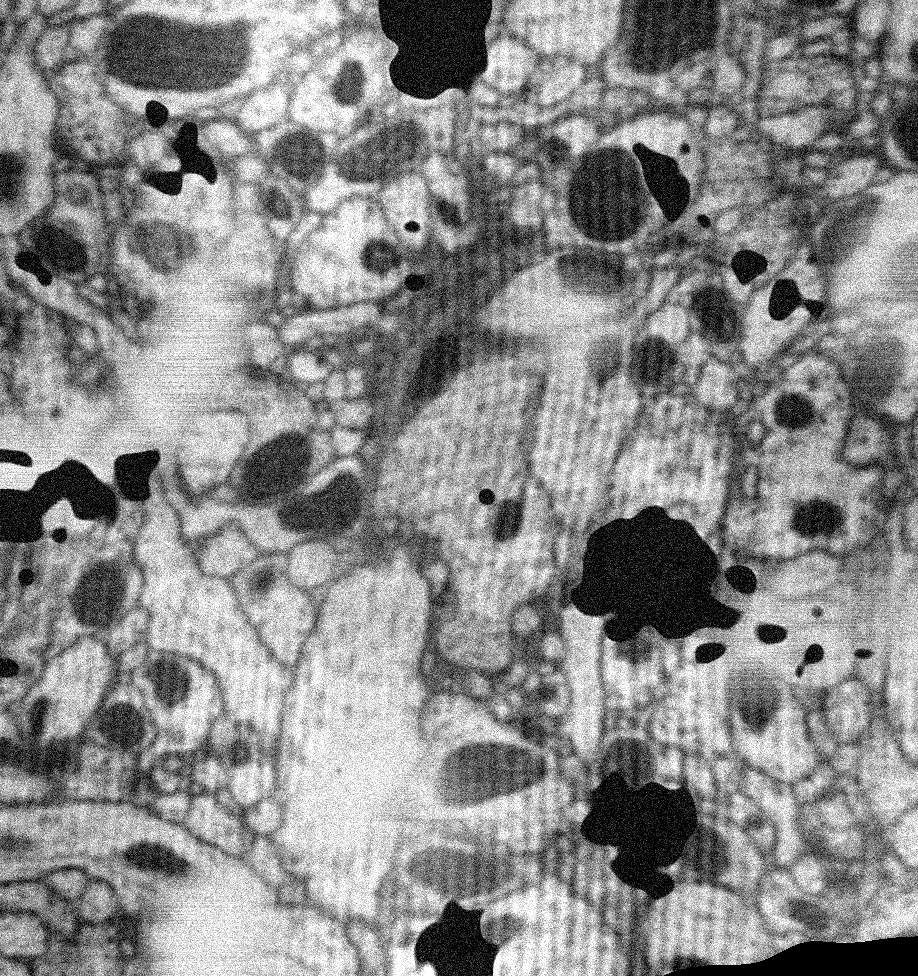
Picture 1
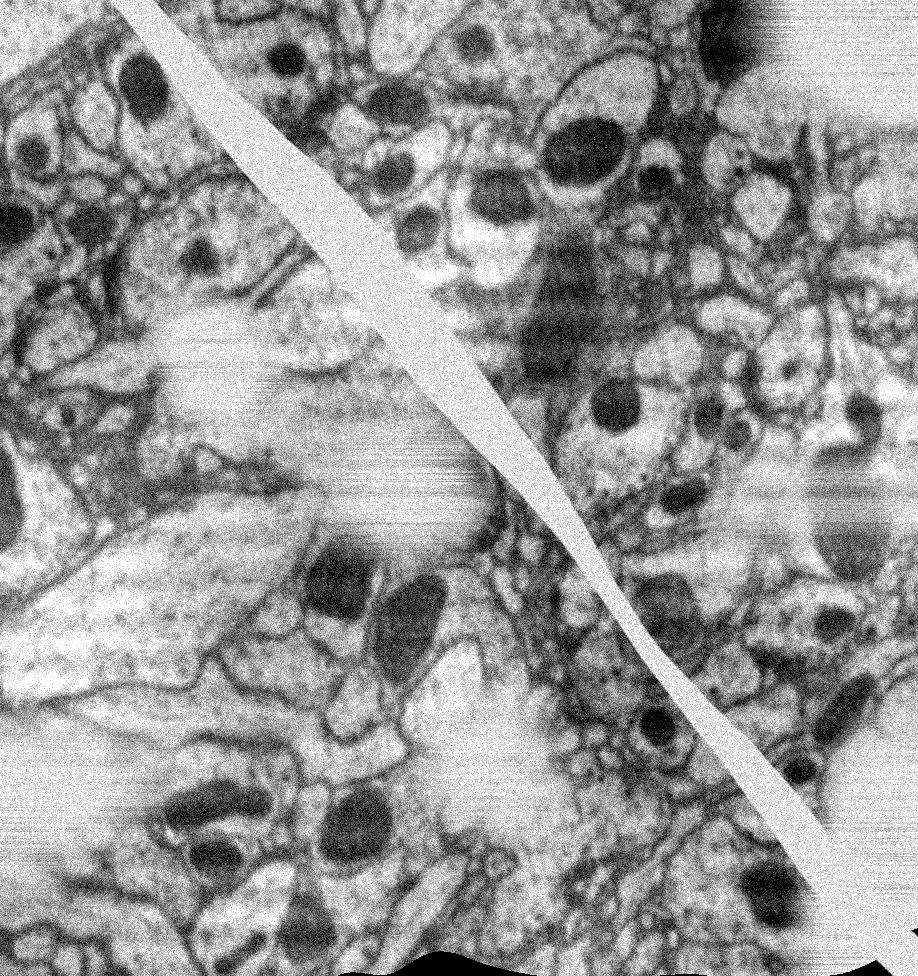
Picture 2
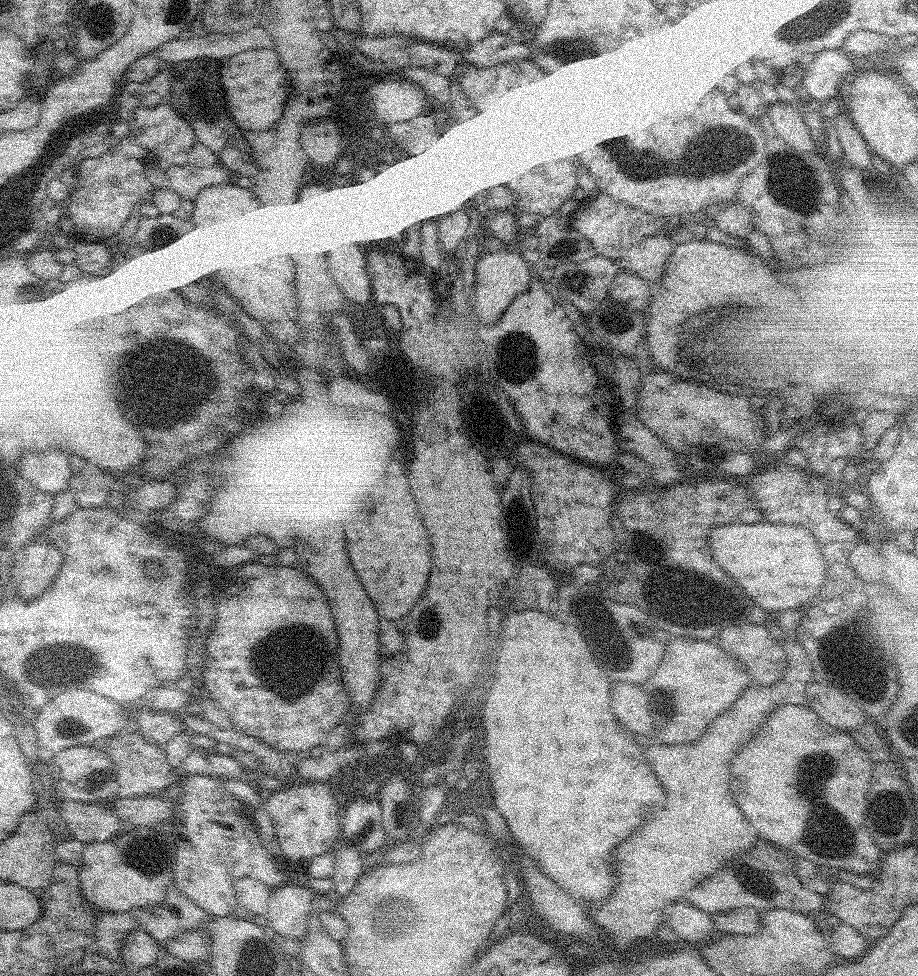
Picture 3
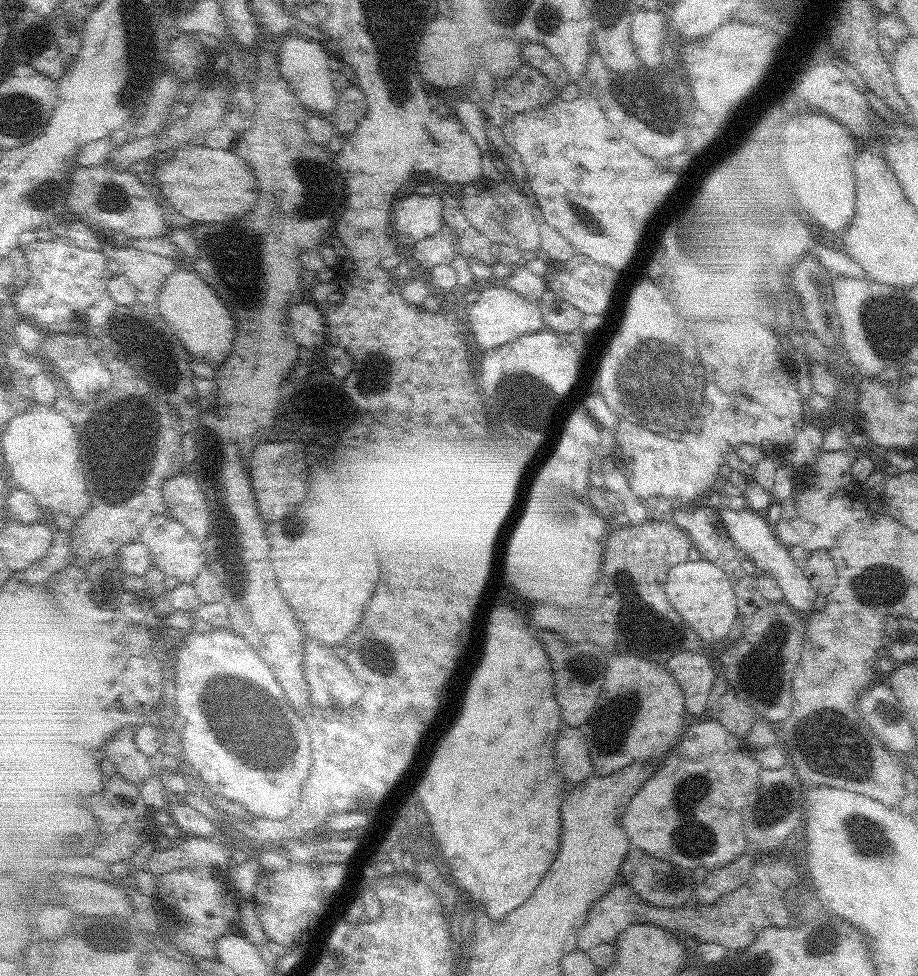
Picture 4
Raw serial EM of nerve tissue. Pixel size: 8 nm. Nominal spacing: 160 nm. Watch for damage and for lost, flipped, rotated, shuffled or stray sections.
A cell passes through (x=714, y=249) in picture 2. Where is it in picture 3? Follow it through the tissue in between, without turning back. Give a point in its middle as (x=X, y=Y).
(x=453, y=228)

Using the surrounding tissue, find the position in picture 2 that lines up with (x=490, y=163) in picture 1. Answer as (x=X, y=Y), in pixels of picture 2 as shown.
(x=665, y=252)

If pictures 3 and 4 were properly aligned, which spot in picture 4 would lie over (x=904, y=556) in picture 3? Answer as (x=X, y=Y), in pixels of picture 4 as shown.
(x=803, y=589)

